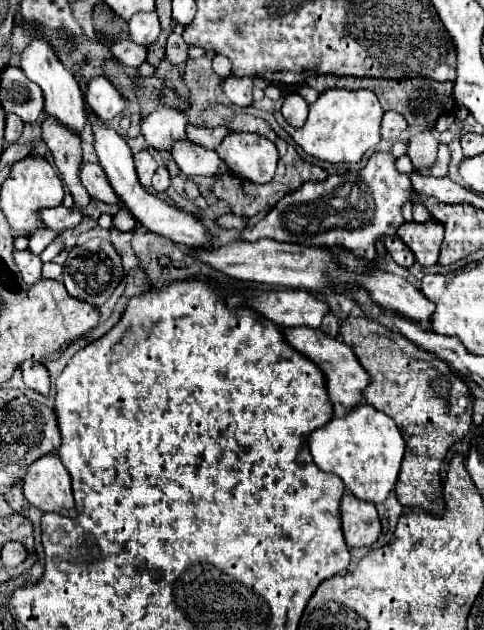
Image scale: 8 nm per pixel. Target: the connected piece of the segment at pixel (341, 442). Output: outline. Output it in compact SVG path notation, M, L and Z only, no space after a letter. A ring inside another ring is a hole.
M359 403L347 415L333 417L327 425L315 429L309 435L309 449L317 467L339 475L357 499L383 503L395 487L405 453L405 441L391 417L379 413L369 403Z

